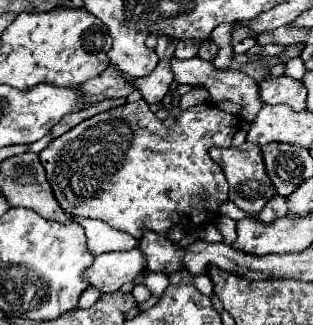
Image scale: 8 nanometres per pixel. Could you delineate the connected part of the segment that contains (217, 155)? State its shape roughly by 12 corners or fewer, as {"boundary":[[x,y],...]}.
{"boundary":[[261,146],[211,148],[229,200],[249,216],[277,194]]}

